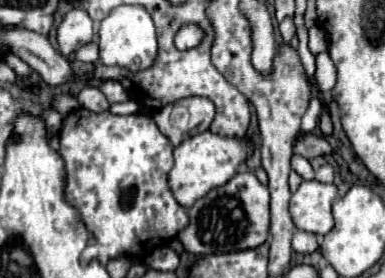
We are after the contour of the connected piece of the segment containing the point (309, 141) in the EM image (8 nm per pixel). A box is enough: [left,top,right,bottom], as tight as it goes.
[293,133,333,159]

